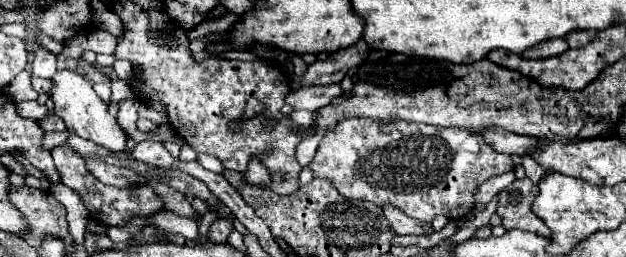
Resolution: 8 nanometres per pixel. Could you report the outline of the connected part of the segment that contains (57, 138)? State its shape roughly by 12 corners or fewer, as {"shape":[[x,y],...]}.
{"shape":[[69,131],[45,133],[41,147],[51,151],[65,143]]}

